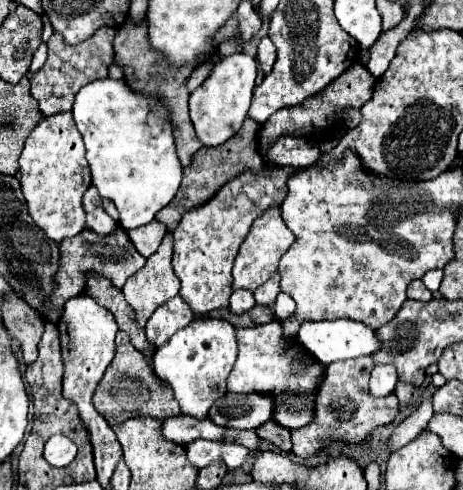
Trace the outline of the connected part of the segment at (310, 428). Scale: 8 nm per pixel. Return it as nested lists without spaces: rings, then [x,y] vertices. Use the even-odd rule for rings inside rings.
[[[358,357],[346,361],[334,361],[326,367],[324,381],[316,393],[316,415],[314,421],[302,429],[292,431],[292,453],[300,459],[312,457],[318,451],[326,449],[330,441],[344,441],[350,445],[366,441],[372,431],[382,425],[390,425],[398,415],[398,401],[406,405],[412,399],[414,387],[408,383],[398,383],[394,392],[381,398],[372,397],[368,390],[368,377],[374,369],[372,357]],[[398,397],[398,399],[396,399]]]

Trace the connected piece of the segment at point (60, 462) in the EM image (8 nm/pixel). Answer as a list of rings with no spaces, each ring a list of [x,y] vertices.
[[[54,435],[46,441],[44,447],[44,459],[50,461],[52,467],[66,467],[68,461],[74,461],[76,457],[76,445],[62,435]]]

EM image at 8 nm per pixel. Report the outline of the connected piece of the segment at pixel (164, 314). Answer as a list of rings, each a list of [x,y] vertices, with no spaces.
[[[176,295],[162,303],[146,323],[146,335],[152,345],[164,345],[178,329],[184,329],[194,319],[194,313],[186,301]]]

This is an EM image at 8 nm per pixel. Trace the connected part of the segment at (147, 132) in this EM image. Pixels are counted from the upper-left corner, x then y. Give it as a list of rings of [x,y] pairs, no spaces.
[[[106,77],[106,79],[92,81],[82,91],[78,91],[72,113],[78,131],[84,139],[86,161],[92,171],[92,185],[98,189],[100,197],[114,201],[120,213],[120,225],[124,229],[148,225],[156,217],[156,213],[172,201],[172,197],[180,187],[180,177],[183,176],[182,165],[176,157],[170,109],[167,109],[162,102],[154,102],[154,97],[150,95],[128,89],[124,79],[116,81]]]

